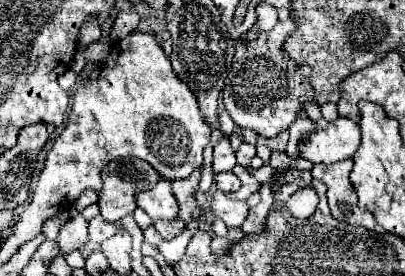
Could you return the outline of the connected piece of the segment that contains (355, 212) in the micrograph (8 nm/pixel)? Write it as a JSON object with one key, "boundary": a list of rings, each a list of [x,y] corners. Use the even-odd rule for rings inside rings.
{"boundary":[[[343,159],[331,165],[315,165],[311,169],[311,175],[327,185],[329,207],[335,219],[373,229],[375,225],[373,215],[365,209],[359,209],[357,205],[357,193],[349,179],[351,167],[353,167],[353,159]]]}

